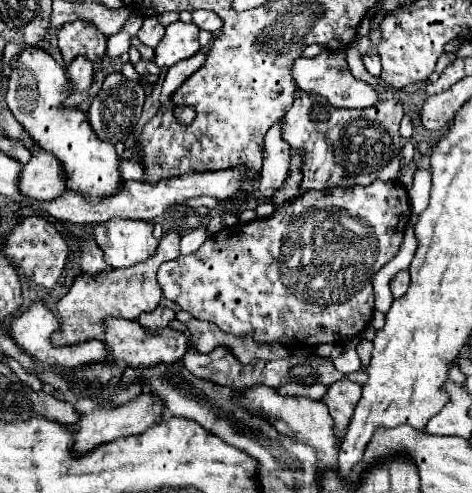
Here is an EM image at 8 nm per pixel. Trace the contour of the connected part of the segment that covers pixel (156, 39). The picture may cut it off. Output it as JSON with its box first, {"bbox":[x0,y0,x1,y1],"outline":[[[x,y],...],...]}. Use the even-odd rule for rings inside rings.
{"bbox":[138,17,166,47],"outline":[[[146,17],[140,31],[138,31],[138,39],[148,47],[156,47],[160,43],[164,31],[166,29],[160,25],[160,21],[156,17]]]}

